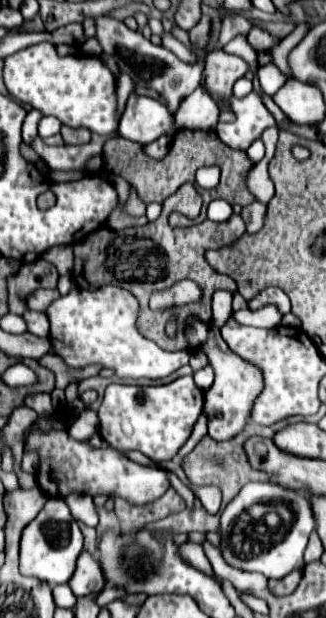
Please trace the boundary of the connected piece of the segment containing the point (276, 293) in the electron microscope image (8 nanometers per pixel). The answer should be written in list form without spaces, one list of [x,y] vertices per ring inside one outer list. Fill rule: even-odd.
[[[267,288],[265,292],[259,292],[253,300],[249,300],[249,308],[251,310],[259,310],[263,306],[275,306],[281,314],[287,314],[291,310],[289,306],[289,298],[281,288]]]

